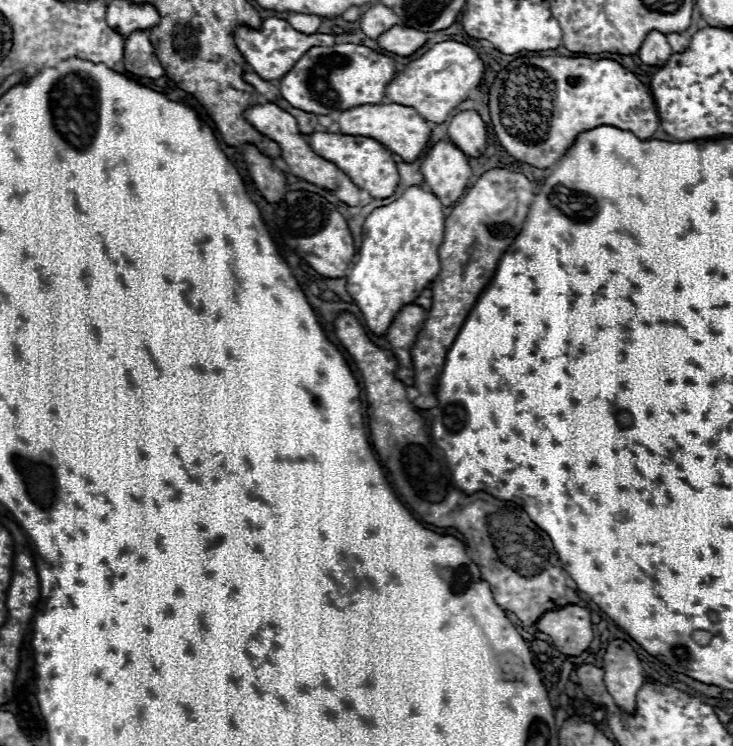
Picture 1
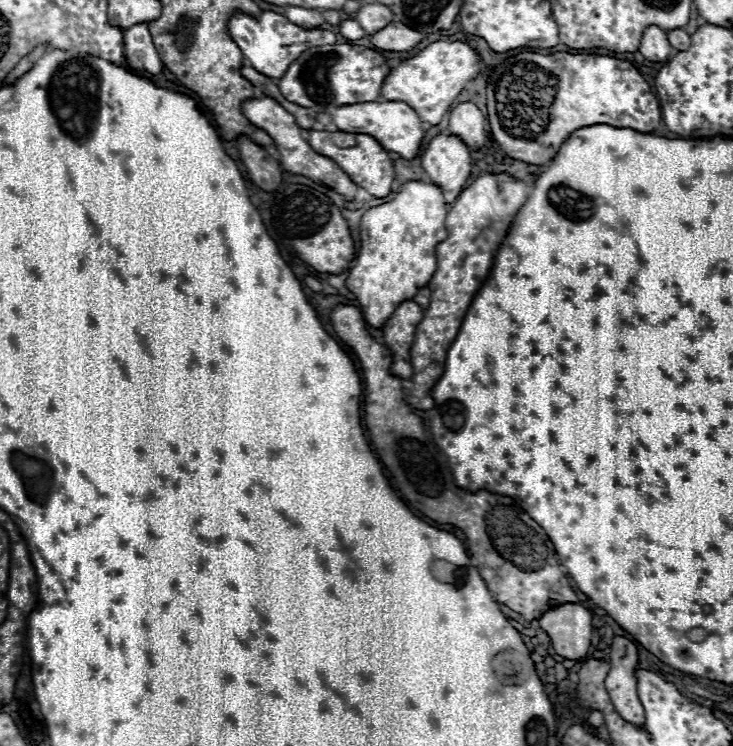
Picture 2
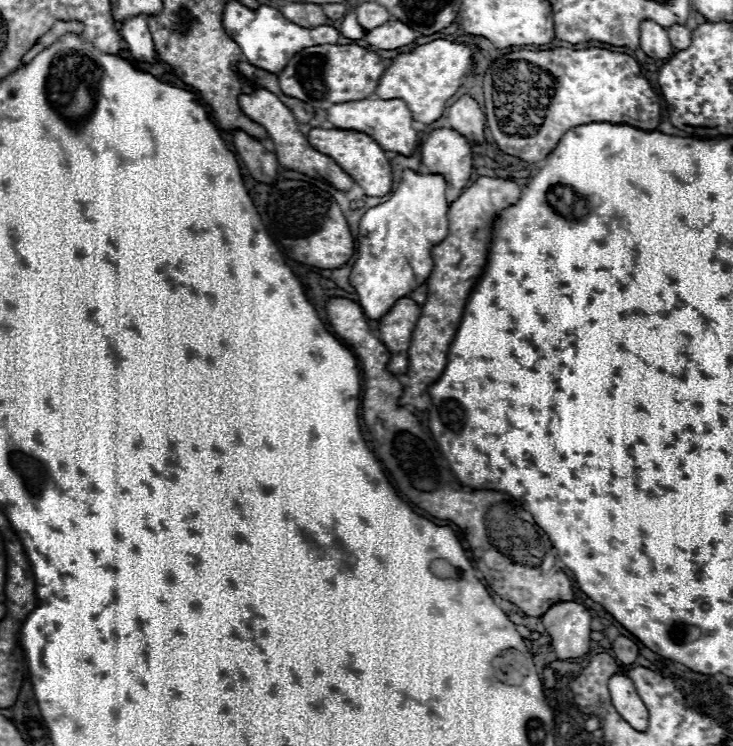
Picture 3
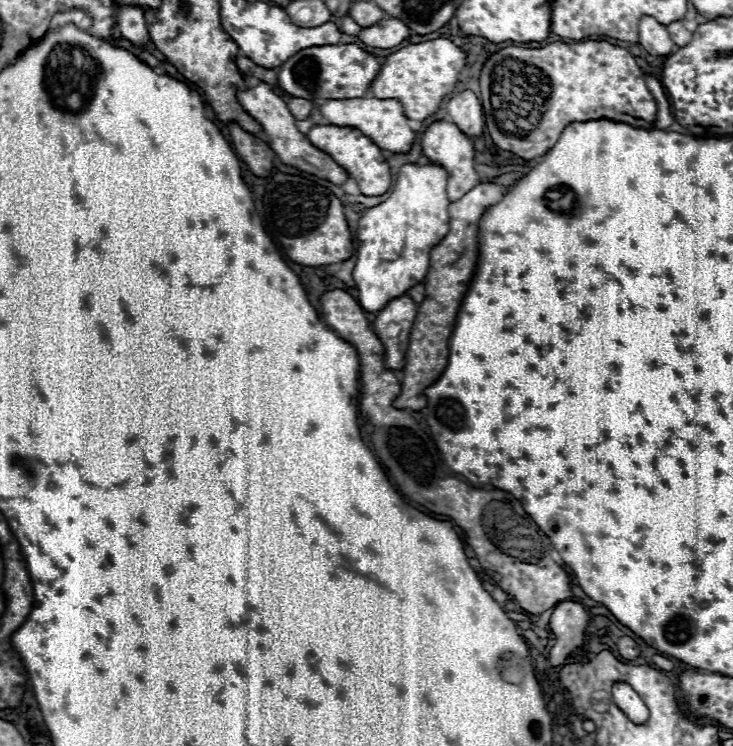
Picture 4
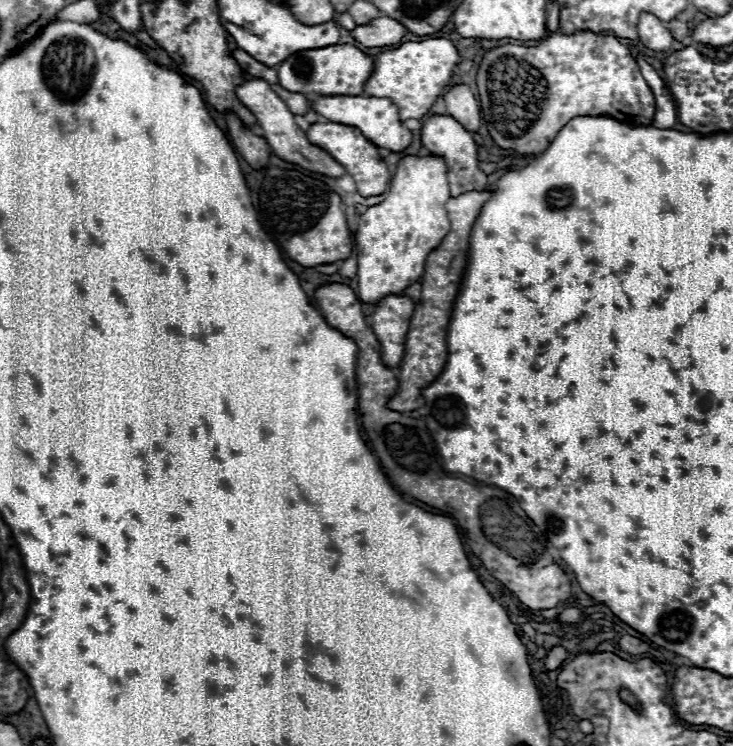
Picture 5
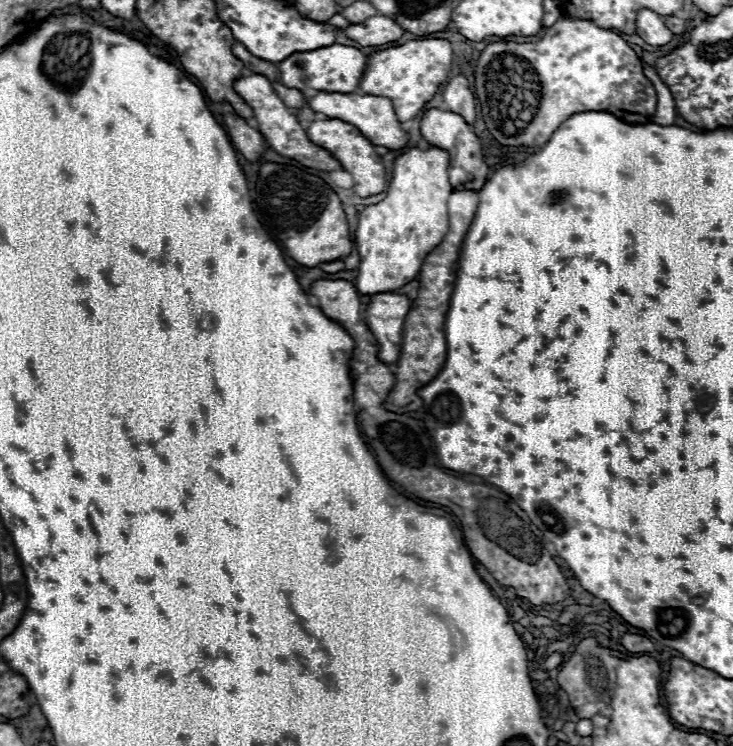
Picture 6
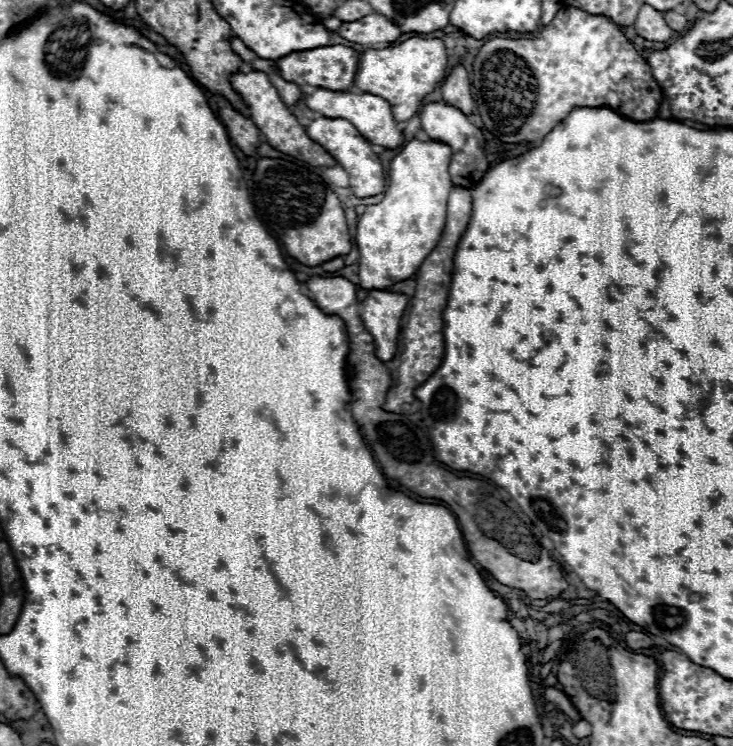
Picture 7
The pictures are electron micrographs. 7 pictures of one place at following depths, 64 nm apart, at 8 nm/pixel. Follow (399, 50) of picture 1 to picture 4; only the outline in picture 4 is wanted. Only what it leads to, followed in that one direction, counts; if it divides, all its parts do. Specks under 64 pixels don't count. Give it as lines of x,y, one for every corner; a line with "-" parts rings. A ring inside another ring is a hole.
384,18
382,22
376,22
374,26
362,28
358,38
366,46
392,48
392,46
398,46
402,40
406,40
410,34
412,34
410,28
404,22
400,22
398,18

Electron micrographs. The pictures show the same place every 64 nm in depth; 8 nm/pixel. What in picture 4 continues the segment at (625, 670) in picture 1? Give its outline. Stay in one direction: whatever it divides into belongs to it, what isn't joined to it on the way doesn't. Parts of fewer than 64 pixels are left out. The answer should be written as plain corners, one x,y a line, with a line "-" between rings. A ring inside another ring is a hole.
622,636
622,638
616,642
616,650
620,652
622,658
628,658
628,660
634,660
634,658
640,654
640,646
638,646
630,636
-
624,682
612,686
612,700
618,704
618,708
636,724
642,724
648,720
648,708
640,700
640,696

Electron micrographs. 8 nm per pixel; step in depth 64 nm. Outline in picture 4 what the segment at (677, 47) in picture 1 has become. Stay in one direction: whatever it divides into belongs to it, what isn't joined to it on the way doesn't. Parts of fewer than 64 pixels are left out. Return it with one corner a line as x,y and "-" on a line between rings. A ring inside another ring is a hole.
672,22
672,24
666,26
666,30
670,30
670,38
678,46
686,46
692,38
692,32
682,22

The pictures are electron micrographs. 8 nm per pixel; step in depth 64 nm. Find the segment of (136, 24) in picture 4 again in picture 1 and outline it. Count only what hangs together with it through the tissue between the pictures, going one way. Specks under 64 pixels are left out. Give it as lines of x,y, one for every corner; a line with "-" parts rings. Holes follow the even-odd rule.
136,30
126,36
124,64
126,70
138,78
160,78
164,74
164,68
158,62
154,46
144,30

